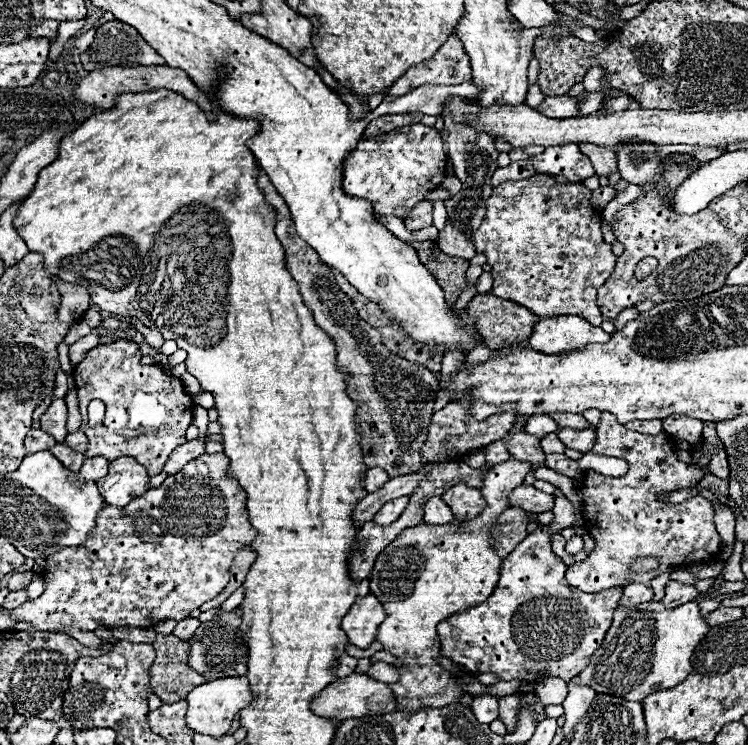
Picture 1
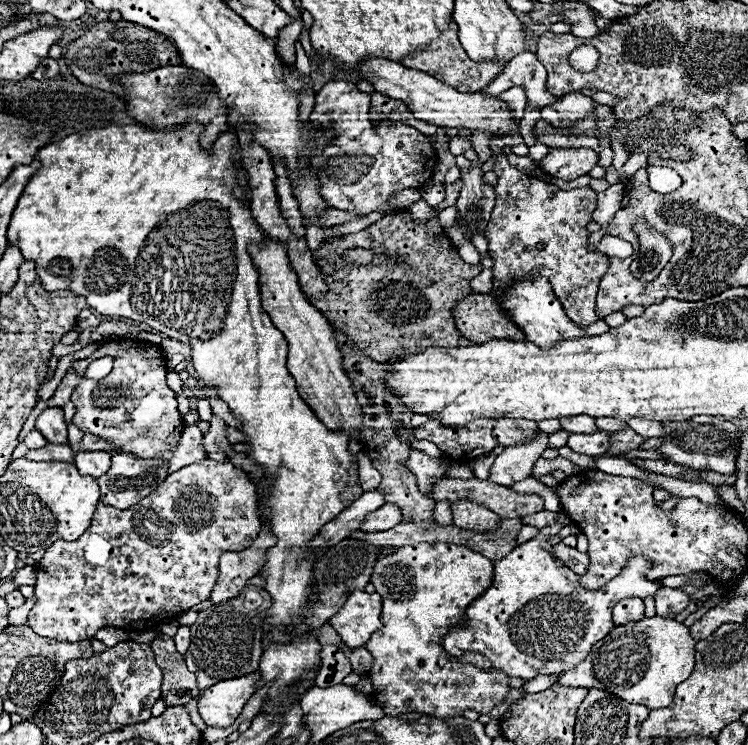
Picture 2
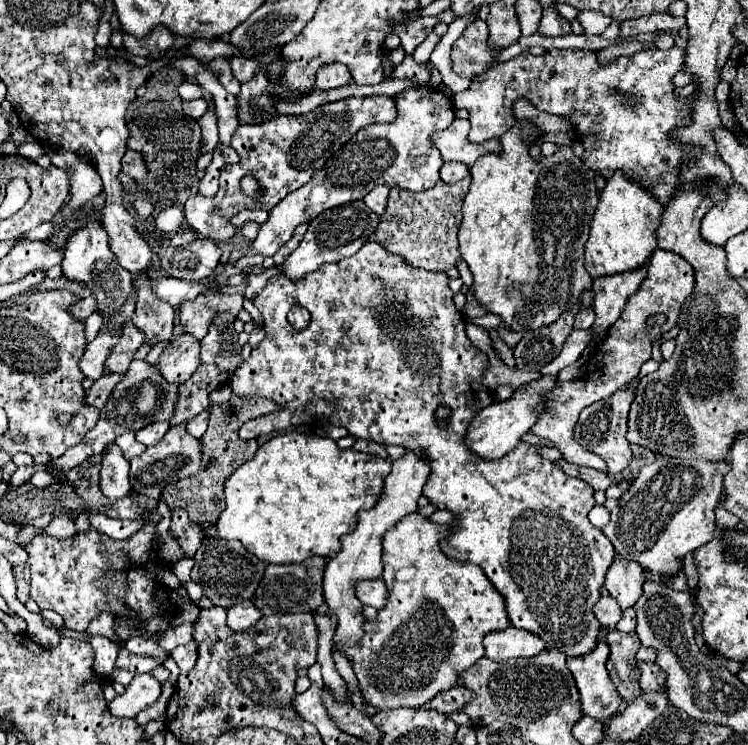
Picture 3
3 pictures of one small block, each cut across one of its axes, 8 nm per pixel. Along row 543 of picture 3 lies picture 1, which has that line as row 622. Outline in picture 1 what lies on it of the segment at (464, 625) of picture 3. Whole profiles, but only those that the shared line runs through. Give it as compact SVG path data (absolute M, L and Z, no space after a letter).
M510 458L508 462L496 464L488 476L484 478L482 486L482 496L486 500L486 508L472 520L466 522L450 522L450 524L426 524L420 522L416 526L406 528L394 542L390 542L378 556L374 570L372 570L372 580L370 580L370 590L378 600L386 600L384 610L386 610L386 620L378 628L378 642L382 642L386 652L392 652L406 664L406 668L400 670L400 680L392 684L392 690L396 694L398 710L420 710L420 708L436 708L436 706L446 706L452 702L458 702L464 690L460 688L460 680L454 678L450 672L442 670L436 664L436 656L440 652L438 648L438 636L436 636L436 624L442 622L444 618L450 618L452 614L458 614L460 610L468 610L468 606L478 606L484 602L496 588L496 582L500 578L500 562L502 558L494 550L494 536L490 528L496 524L498 516L508 508L508 494L522 484L524 476L530 472L530 462L520 462Z

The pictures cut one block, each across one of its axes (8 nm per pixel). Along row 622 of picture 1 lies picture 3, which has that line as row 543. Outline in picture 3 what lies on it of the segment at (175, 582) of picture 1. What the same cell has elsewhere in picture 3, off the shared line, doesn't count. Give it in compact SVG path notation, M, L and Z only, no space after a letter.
M146 524L138 534L122 542L92 528L72 540L58 540L42 534L26 546L26 552L32 570L30 598L42 610L50 608L58 612L70 630L84 632L90 620L100 612L112 612L116 618L128 616L136 624L142 624L152 614L160 614L170 622L178 612L178 606L170 600L158 604L152 598L156 590L162 590L162 584L154 572L160 566L154 524Z

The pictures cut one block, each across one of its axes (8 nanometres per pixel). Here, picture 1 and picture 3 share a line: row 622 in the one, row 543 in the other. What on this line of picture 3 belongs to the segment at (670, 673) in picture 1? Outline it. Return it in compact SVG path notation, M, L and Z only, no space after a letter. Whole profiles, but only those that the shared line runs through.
M676 458L656 460L652 464L642 466L638 478L632 480L628 492L624 492L618 500L618 506L610 512L610 522L602 526L602 532L610 538L616 554L628 562L636 562L646 572L662 574L674 578L682 570L682 558L708 544L714 536L716 516L714 510L718 506L722 488L722 478L728 472L728 462L680 462Z

